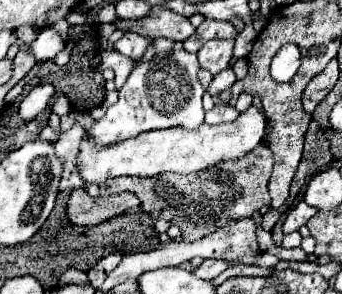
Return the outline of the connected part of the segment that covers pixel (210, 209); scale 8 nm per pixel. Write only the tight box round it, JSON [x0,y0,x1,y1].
[100,143,272,241]

